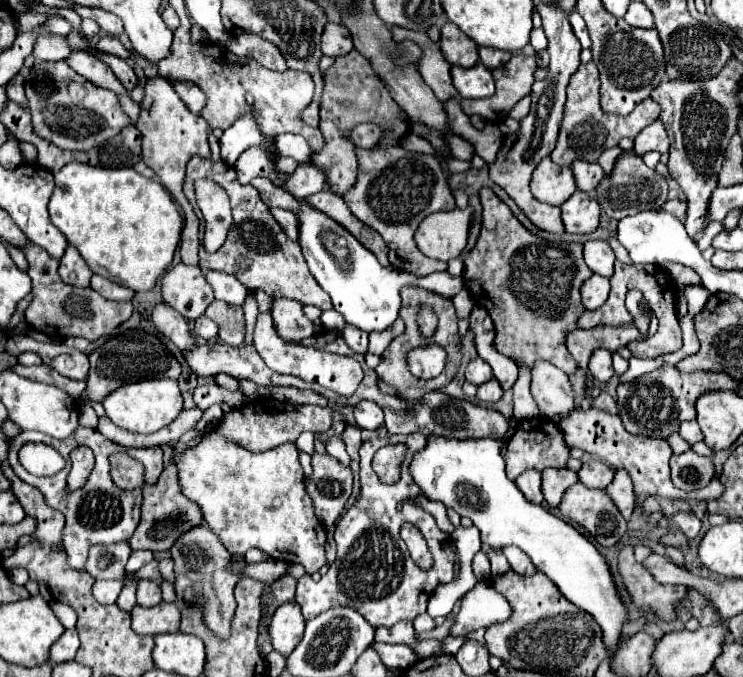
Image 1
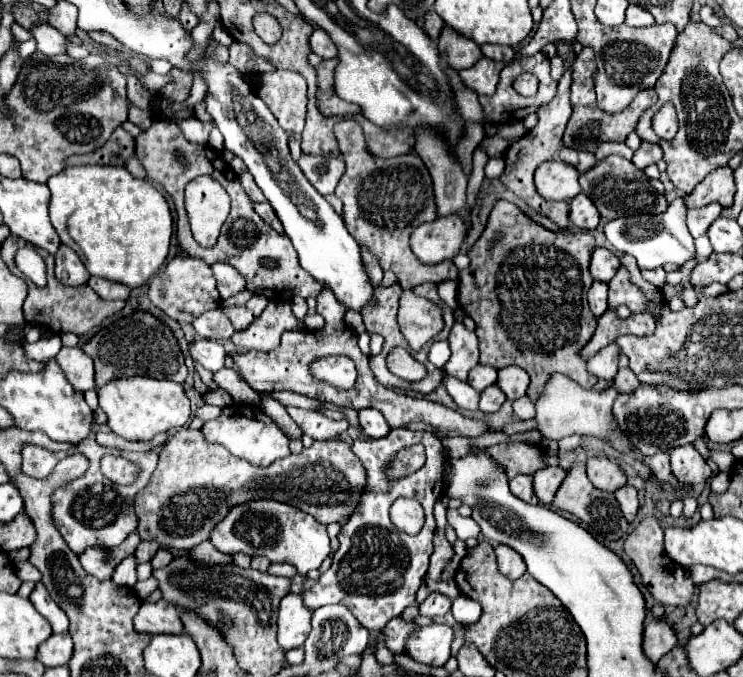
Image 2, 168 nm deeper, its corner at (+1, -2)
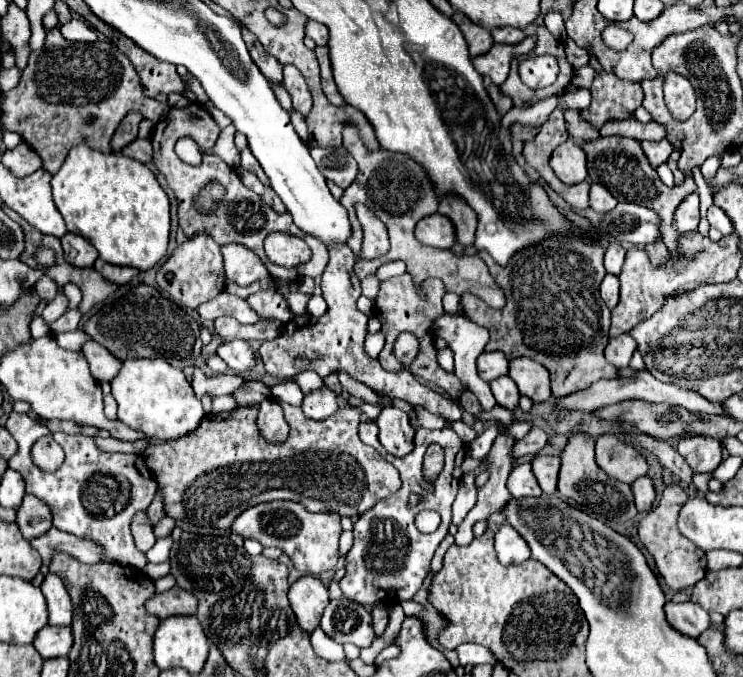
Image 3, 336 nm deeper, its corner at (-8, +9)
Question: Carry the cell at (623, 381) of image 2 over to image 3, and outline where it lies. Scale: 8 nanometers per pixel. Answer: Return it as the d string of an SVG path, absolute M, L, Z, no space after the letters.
M647 369L641 371L633 371L633 375L625 375L625 377L615 377L615 381L595 381L595 385L579 391L579 393L571 393L567 397L561 399L559 407L563 409L573 409L573 411L593 411L593 409L601 409L625 399L643 399L643 401L651 401L651 403L669 403L673 407L685 407L691 409L695 413L707 413L707 415L723 415L723 407L719 403L711 403L705 397L701 397L695 391L685 391L681 387L675 387L671 383L661 383L657 381Z

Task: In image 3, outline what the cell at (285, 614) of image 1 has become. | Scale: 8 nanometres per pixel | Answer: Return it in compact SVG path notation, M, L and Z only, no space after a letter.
M303 575L291 585L289 601L299 627L305 633L311 633L313 629L319 627L321 613L329 603L329 593L327 587L317 577Z

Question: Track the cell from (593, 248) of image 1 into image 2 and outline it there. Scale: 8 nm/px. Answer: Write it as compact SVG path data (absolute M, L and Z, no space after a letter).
M596 248L592 262L590 262L590 272L592 278L598 282L610 282L620 268L620 260L608 250L608 248Z

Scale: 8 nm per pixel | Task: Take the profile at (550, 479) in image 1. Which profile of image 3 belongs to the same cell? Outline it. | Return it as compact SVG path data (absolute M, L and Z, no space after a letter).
M541 455L533 461L533 473L543 489L543 493L551 495L557 491L557 477L559 477L559 457L555 455Z

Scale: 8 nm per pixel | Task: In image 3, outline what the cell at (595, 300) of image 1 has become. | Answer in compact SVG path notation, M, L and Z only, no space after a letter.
M605 275L601 283L601 297L609 309L619 303L619 279L615 275Z

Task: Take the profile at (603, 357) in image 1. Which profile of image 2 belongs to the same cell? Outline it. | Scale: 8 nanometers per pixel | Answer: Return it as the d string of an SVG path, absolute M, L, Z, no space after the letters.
M614 342L608 344L594 358L588 360L588 372L594 374L596 378L610 382L618 372L618 354L620 354L618 344L614 344Z

